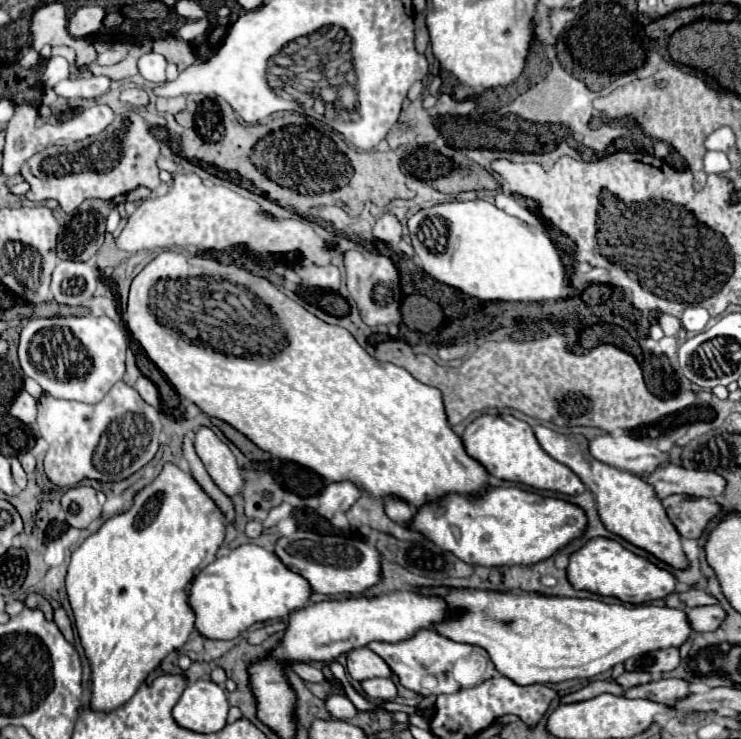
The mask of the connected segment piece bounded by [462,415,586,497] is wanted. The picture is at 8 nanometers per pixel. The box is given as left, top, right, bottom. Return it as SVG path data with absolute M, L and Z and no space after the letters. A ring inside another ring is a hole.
M482 415L464 429L462 443L464 443L466 453L472 459L476 459L490 475L494 475L498 479L524 483L538 491L552 491L552 493L562 493L562 495L570 495L570 497L586 491L586 485L578 479L578 475L574 471L570 471L566 465L558 463L556 459L552 459L548 453L542 451L530 425L524 421L518 421L514 417L508 417L508 421L506 421L502 417Z

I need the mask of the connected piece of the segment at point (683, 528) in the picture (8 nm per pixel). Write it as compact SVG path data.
M670 495L662 499L662 505L668 513L668 519L678 529L682 537L698 539L706 523L720 511L712 501L694 499L686 495Z

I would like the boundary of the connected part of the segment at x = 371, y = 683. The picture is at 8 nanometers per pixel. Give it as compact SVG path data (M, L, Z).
M366 679L362 681L362 693L370 699L390 701L396 697L396 685L390 679Z

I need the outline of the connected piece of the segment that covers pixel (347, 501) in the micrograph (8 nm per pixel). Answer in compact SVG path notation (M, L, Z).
M352 481L328 483L320 493L320 515L332 517L336 511L346 511L362 497L362 489Z

